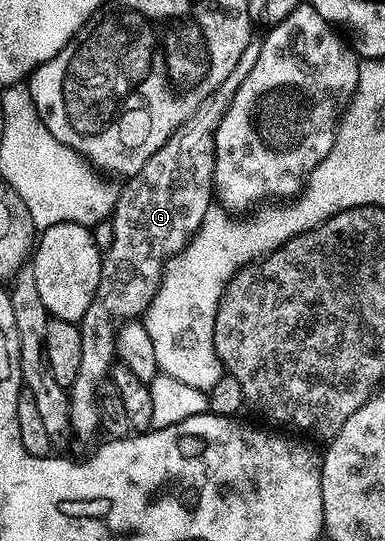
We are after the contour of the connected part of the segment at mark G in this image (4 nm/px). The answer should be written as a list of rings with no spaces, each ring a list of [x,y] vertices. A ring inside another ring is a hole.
[[[251,40],[248,48],[244,48],[240,60],[228,72],[224,84],[172,132],[172,136],[158,151],[151,156],[148,164],[140,168],[140,172],[129,175],[130,182],[121,187],[118,203],[114,205],[112,215],[112,244],[105,247],[100,268],[100,284],[88,312],[84,312],[82,321],[78,326],[80,332],[80,372],[76,372],[76,380],[68,387],[70,396],[70,423],[78,434],[90,434],[100,426],[98,413],[98,387],[107,379],[116,362],[114,343],[119,325],[127,320],[137,319],[145,315],[146,309],[152,304],[162,279],[162,270],[173,254],[178,254],[190,242],[190,237],[198,231],[208,208],[215,201],[214,192],[214,149],[216,148],[216,128],[220,128],[220,120],[228,112],[236,92],[240,92],[240,84],[252,73],[256,59],[260,57],[261,41]]]

